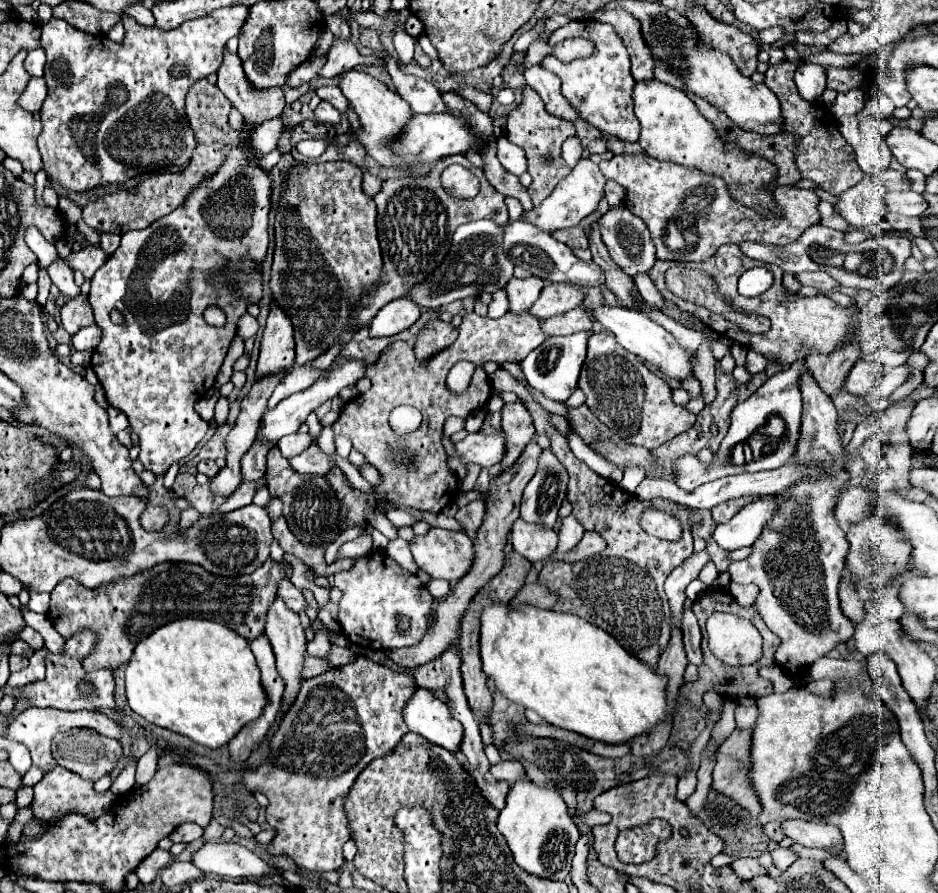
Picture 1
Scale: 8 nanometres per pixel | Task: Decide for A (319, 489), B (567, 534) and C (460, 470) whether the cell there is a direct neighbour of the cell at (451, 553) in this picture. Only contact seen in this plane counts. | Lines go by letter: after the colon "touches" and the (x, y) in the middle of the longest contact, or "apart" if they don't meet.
A: apart
B: apart
C: apart

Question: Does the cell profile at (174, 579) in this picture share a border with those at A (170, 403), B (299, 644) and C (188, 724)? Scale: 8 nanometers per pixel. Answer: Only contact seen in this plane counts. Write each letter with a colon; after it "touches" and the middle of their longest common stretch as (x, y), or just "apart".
A: apart
B: touches (267, 614)
C: touches (192, 618)

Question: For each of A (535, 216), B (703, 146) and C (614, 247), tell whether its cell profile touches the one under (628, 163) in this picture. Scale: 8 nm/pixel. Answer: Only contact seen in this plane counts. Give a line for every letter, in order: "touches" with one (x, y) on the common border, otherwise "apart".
A: touches (601, 172)
B: touches (724, 182)
C: touches (645, 225)

